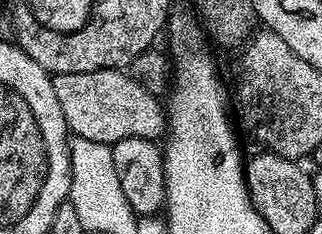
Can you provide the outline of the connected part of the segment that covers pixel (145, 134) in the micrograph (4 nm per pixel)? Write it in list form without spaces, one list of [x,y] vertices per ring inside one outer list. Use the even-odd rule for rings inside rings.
[[[123,70],[62,73],[52,76],[52,84],[54,97],[62,105],[62,117],[66,117],[68,130],[77,139],[111,145],[126,137],[156,141],[165,134],[166,111],[161,100]]]

